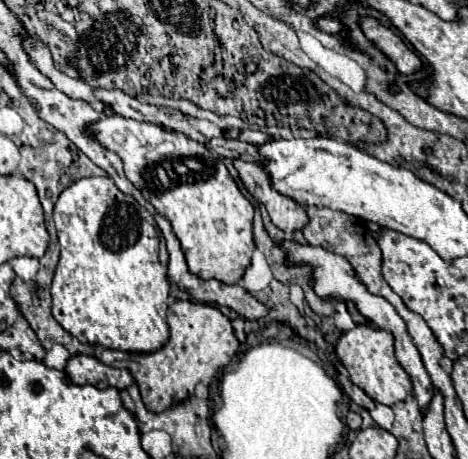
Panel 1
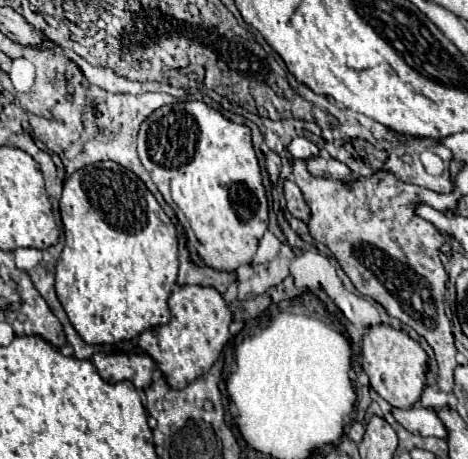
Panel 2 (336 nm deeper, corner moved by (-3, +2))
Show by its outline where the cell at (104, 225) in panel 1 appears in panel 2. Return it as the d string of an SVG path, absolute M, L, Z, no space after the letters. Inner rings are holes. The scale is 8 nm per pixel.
M111 160L73 172L63 184L61 221L65 228L65 246L57 260L55 290L71 324L87 344L133 340L141 332L171 320L167 298L177 280L177 232L171 218L165 216L139 176Z

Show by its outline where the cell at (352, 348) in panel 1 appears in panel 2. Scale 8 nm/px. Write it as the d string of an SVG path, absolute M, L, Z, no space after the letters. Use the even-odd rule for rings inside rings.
M385 324L371 326L363 336L363 354L361 366L369 376L370 386L391 406L395 408L411 408L419 402L425 388L425 372L427 372L427 354L419 342L409 338L403 330L395 330Z

